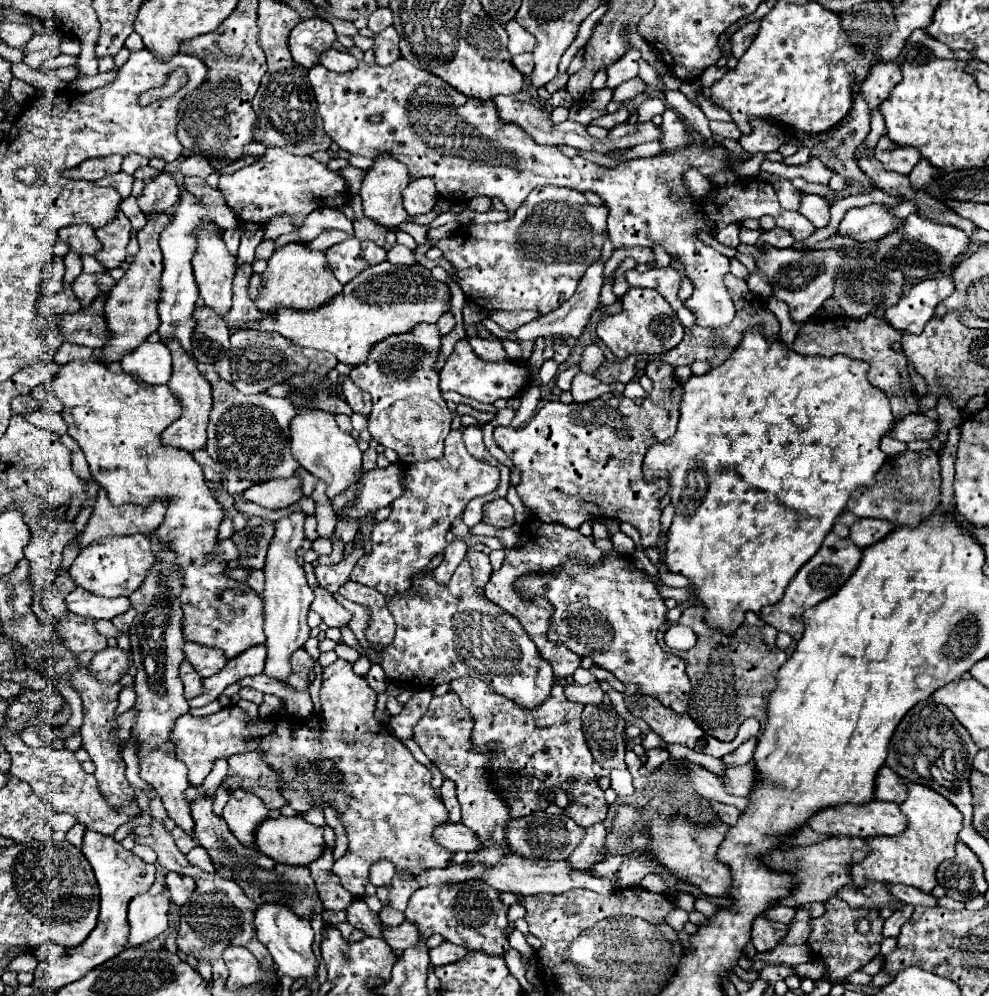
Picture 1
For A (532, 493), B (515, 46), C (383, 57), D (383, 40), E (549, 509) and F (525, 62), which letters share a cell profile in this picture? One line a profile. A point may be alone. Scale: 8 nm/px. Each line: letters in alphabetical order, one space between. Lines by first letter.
A E
B
C D
F

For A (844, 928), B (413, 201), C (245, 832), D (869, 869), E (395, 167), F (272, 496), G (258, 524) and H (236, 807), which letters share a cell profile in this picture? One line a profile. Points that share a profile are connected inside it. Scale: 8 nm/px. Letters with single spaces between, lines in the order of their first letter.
A
B
C H
D
E
F
G

